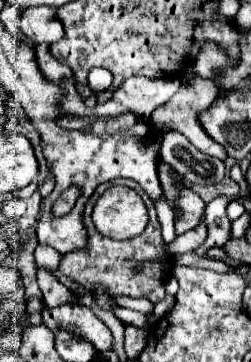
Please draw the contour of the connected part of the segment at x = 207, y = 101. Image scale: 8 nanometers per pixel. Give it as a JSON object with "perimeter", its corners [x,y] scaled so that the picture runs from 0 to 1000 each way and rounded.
{"perimeter":[[[769,207],[769,213],[745,224],[745,235],[721,240],[721,246],[697,257],[697,268],[689,268],[681,279],[665,279],[657,290],[625,296],[625,301],[602,312],[602,334],[610,334],[625,351],[649,351],[649,356],[665,356],[665,362],[713,362],[721,373],[737,373],[745,384],[761,384],[761,395],[769,395],[793,417],[809,417],[809,423],[825,423],[825,428],[849,428],[849,434],[873,434],[873,439],[896,445],[896,439],[904,439],[896,412],[888,412],[880,401],[865,401],[865,395],[809,362],[809,351],[801,351],[793,334],[785,334],[785,312],[809,307],[809,301],[825,301],[825,296],[857,279],[865,262],[873,262],[873,235],[865,235],[849,218],[809,218],[809,213]]]}

